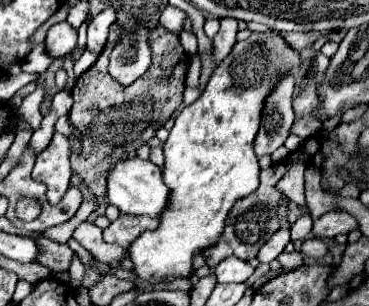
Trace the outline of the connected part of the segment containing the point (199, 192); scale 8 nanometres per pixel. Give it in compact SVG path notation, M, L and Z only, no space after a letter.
M254 31L246 41L238 41L232 47L232 53L214 69L202 95L178 113L170 137L164 143L166 163L162 167L162 177L164 183L170 187L170 203L160 217L160 227L156 231L142 233L128 249L136 275L150 283L156 283L160 279L188 277L192 267L192 255L200 253L202 249L214 245L220 239L226 215L232 205L258 187L260 167L252 147L260 127L264 97L268 97L270 89L274 89L274 83L280 81L284 73L296 75L296 63L300 63L298 51L294 51L280 33Z

